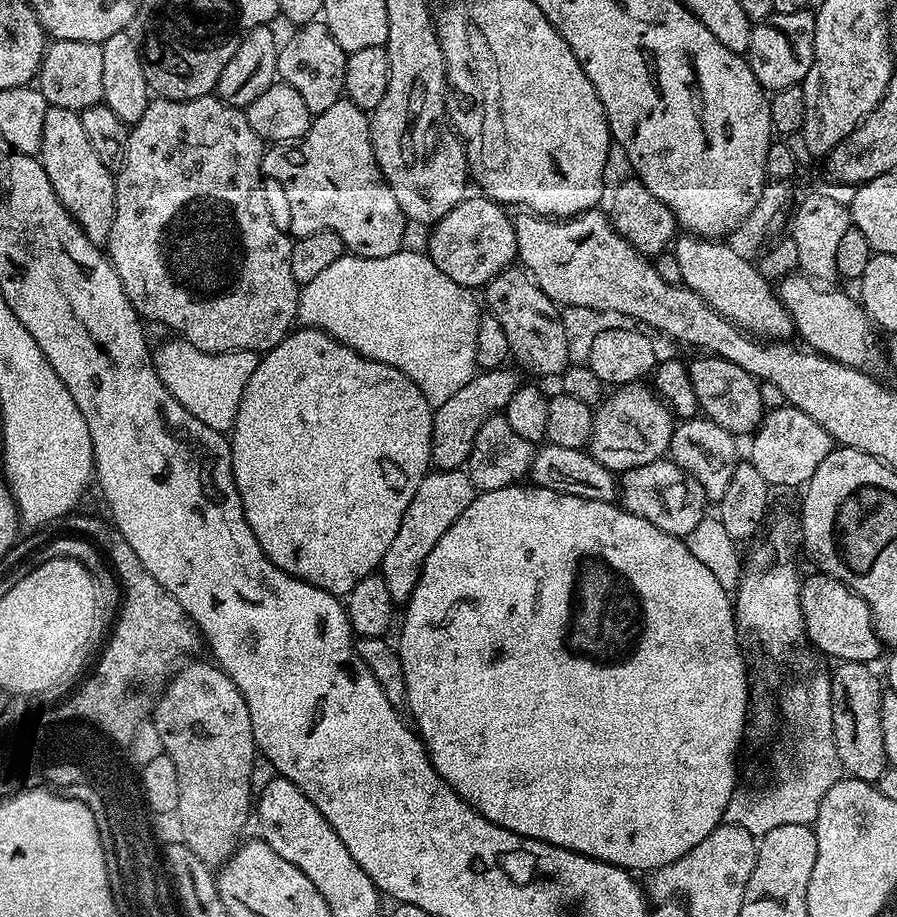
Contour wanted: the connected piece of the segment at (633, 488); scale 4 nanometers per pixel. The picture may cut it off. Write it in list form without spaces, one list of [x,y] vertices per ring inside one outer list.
[[[661,458],[619,473],[618,500],[630,514],[646,518],[646,522],[658,526],[658,530],[681,538],[688,536],[690,530],[704,520],[710,507],[709,498],[700,483],[687,476],[670,458]]]

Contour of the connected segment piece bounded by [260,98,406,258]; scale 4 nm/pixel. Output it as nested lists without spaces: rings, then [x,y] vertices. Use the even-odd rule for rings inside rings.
[[[341,98],[338,102],[334,102],[334,106],[330,106],[330,110],[315,113],[312,117],[312,124],[306,130],[306,134],[302,139],[293,140],[287,144],[272,144],[265,147],[260,171],[264,173],[269,181],[277,180],[280,183],[280,188],[284,191],[284,200],[288,203],[288,224],[286,223],[286,228],[293,237],[299,238],[315,232],[333,232],[338,234],[338,238],[342,238],[345,249],[351,255],[365,256],[365,258],[386,258],[405,247],[404,224],[406,225],[406,217],[404,211],[402,206],[398,206],[398,198],[394,198],[394,190],[390,190],[390,186],[384,180],[383,174],[380,173],[380,167],[376,161],[374,146],[372,145],[372,121],[369,113],[357,106],[353,100]]]

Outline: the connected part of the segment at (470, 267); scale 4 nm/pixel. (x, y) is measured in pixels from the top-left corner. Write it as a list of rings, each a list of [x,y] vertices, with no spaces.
[[[483,194],[472,195],[465,195],[464,200],[458,202],[458,206],[454,206],[454,210],[450,210],[450,214],[446,214],[436,224],[431,225],[429,232],[432,233],[428,236],[426,254],[434,262],[434,266],[438,266],[438,270],[442,270],[442,274],[446,274],[446,278],[454,278],[454,282],[458,282],[463,288],[480,290],[502,270],[513,267],[514,261],[517,259],[518,238],[513,217],[511,215],[508,217],[504,213],[507,212],[505,205],[498,204],[495,200],[489,200]]]

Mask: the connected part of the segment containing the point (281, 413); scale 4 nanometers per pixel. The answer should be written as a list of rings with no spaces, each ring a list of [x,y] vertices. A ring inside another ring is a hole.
[[[296,330],[290,338],[278,342],[276,348],[260,356],[260,365],[254,370],[252,380],[246,382],[234,429],[234,467],[236,485],[244,499],[244,517],[246,522],[250,522],[258,546],[268,555],[270,562],[294,578],[307,580],[310,586],[324,588],[331,596],[344,598],[349,588],[358,586],[362,578],[379,569],[390,542],[394,542],[396,525],[402,522],[404,508],[410,506],[412,492],[418,490],[421,479],[430,471],[430,406],[404,373],[394,366],[366,362],[363,356],[356,355],[353,348],[343,347],[319,330]]]

